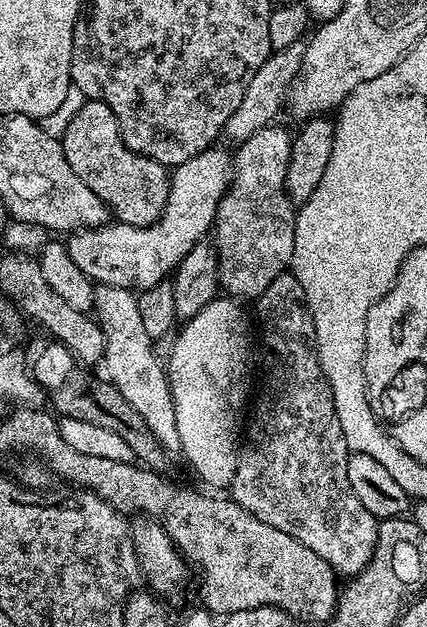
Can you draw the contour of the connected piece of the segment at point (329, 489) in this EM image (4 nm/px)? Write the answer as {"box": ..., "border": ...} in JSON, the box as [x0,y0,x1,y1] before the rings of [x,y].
{"box":[229,270,380,578],"border":[[[290,270],[282,272],[277,278],[273,278],[273,282],[269,282],[269,286],[265,286],[263,293],[257,297],[258,304],[259,324],[257,320],[257,328],[258,331],[259,328],[263,331],[263,344],[261,340],[261,348],[267,351],[263,356],[263,385],[260,388],[258,385],[257,388],[259,401],[256,404],[254,401],[253,404],[253,412],[255,408],[255,421],[251,424],[251,441],[248,444],[246,441],[242,445],[237,474],[233,478],[229,489],[230,499],[236,500],[242,508],[249,510],[249,514],[261,518],[261,522],[269,522],[269,526],[277,526],[277,530],[285,530],[285,534],[289,534],[293,538],[297,538],[297,542],[309,546],[309,550],[313,550],[313,554],[325,558],[325,562],[329,562],[329,566],[334,568],[336,573],[342,574],[347,578],[356,577],[370,562],[370,559],[373,558],[374,548],[377,546],[380,521],[376,520],[373,514],[369,514],[369,510],[365,510],[365,506],[361,506],[361,502],[357,499],[357,494],[353,494],[353,486],[349,486],[349,478],[347,477],[349,449],[345,442],[345,434],[341,434],[341,421],[337,418],[337,406],[333,406],[333,390],[321,370],[321,362],[315,349],[313,318],[311,317],[311,311],[307,308],[305,294],[301,290],[301,282],[297,282],[294,272]]]}

